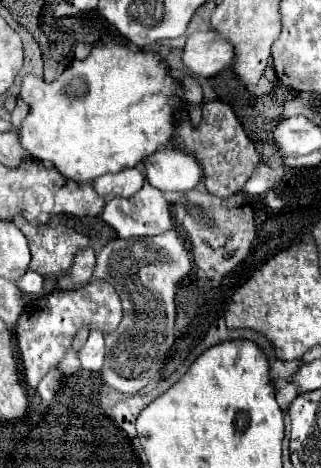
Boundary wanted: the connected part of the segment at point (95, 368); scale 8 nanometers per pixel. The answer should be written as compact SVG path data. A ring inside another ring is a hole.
M90 332L88 342L84 344L84 348L78 354L82 368L90 370L90 372L100 372L102 364L104 364L104 336L100 332Z

